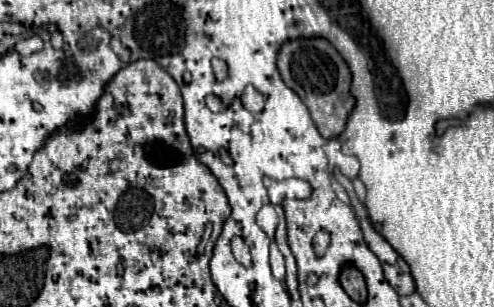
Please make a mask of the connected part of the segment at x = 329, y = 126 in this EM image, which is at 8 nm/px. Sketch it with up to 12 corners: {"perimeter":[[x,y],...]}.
{"perimeter":[[325,38],[289,40],[283,82],[321,136],[339,136],[355,98],[351,72]]}

